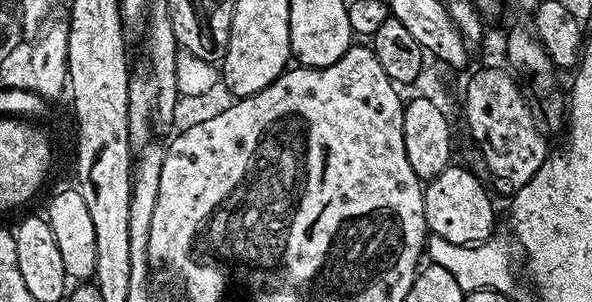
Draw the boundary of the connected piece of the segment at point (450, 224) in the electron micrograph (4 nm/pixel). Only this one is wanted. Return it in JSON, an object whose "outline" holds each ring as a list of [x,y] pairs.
{"outline":[[[450,165],[442,173],[438,173],[438,177],[423,184],[428,230],[438,237],[446,237],[446,241],[454,241],[454,245],[487,243],[493,238],[495,231],[492,230],[496,227],[496,211],[492,208],[493,196],[472,170],[464,165],[456,166]]]}

